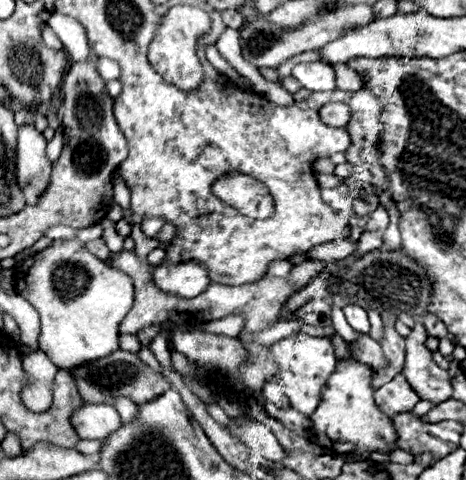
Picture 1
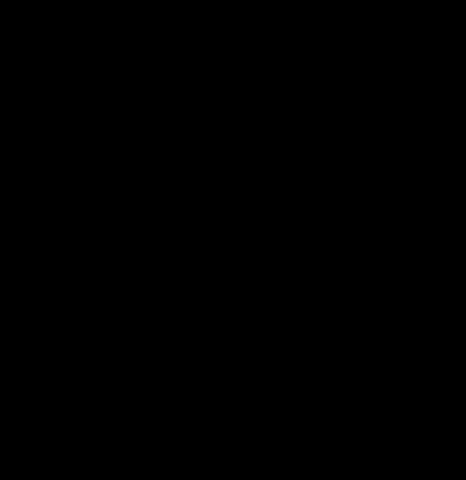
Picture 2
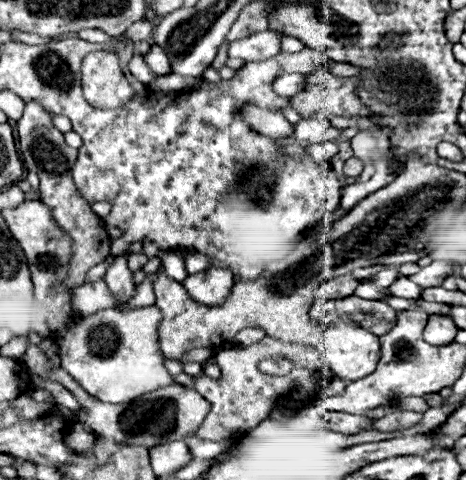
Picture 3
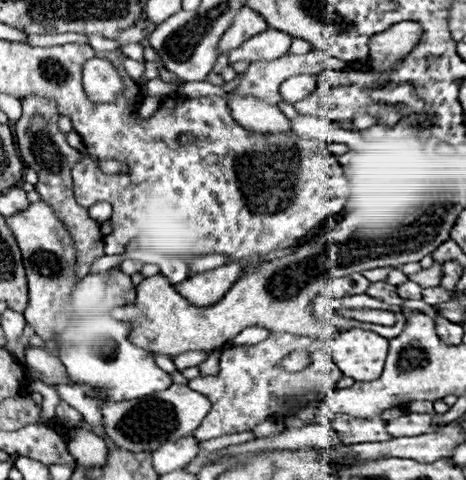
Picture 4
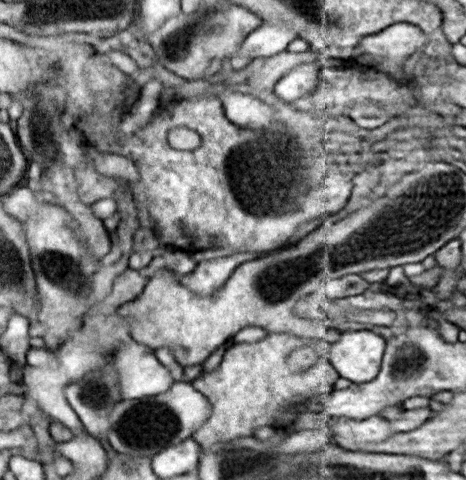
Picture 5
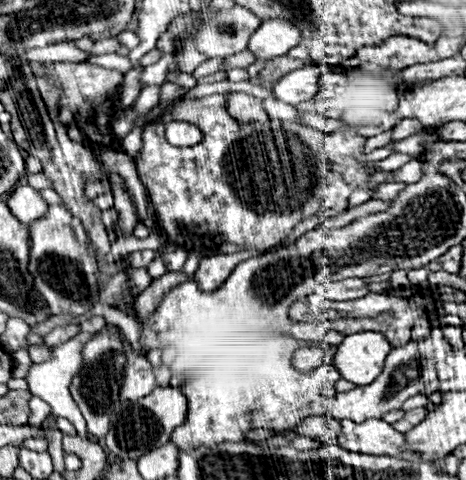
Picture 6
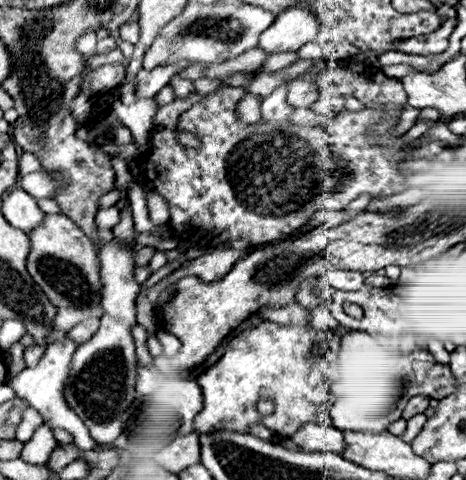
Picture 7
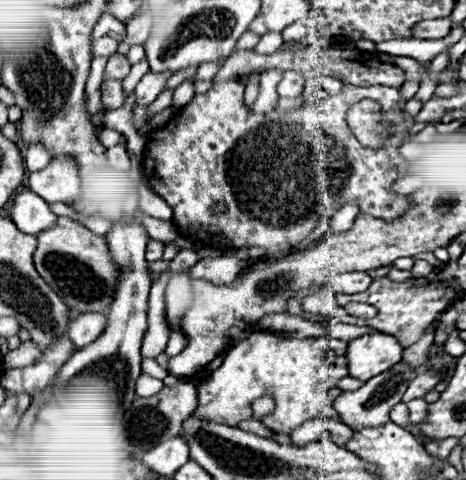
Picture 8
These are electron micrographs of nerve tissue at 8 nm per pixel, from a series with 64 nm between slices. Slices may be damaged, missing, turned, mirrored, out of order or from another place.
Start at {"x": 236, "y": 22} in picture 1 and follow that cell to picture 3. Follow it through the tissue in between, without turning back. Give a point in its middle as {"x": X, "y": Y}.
{"x": 140, "y": 30}

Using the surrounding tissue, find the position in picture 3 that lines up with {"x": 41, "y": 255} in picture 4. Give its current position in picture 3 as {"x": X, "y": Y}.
{"x": 47, "y": 256}

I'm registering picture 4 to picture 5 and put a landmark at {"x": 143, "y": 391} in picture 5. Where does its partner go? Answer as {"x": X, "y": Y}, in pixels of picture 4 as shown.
{"x": 142, "y": 391}

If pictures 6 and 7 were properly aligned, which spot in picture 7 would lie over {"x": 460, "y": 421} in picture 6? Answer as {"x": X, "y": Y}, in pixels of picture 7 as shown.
{"x": 459, "y": 429}

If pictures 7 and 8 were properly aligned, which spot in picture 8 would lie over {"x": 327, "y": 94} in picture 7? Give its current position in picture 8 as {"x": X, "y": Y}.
{"x": 314, "y": 81}

